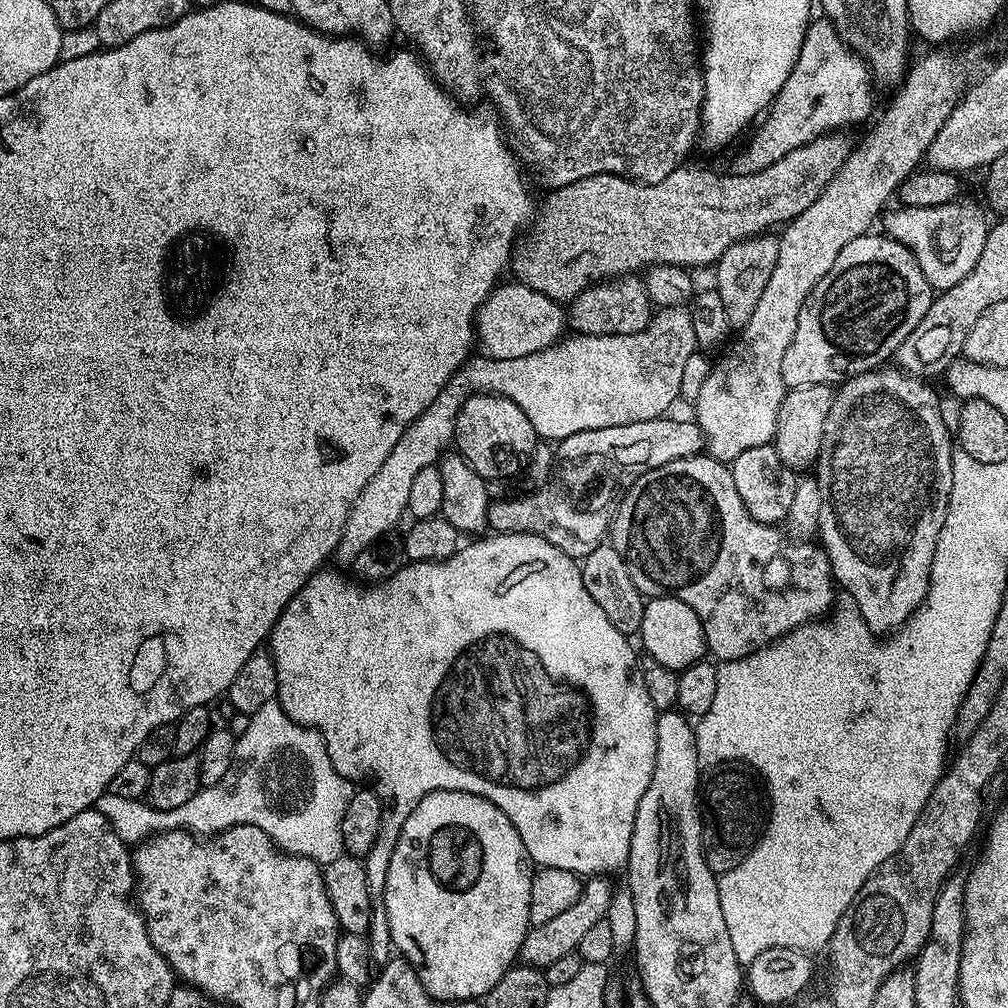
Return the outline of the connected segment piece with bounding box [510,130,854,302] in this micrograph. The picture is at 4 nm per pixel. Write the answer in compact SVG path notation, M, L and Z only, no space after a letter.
M837 130L835 132L828 132L825 136L814 138L806 146L798 146L794 150L790 150L790 154L778 158L778 162L766 166L761 172L719 176L718 173L711 172L708 168L688 168L689 166L681 166L675 168L670 175L662 178L662 182L658 182L657 184L641 184L639 180L629 180L626 176L615 176L614 174L606 174L605 172L594 174L590 178L582 178L578 182L570 182L566 186L549 191L547 193L549 196L545 198L544 204L542 200L530 227L527 229L526 235L517 243L512 253L510 272L516 275L513 277L519 283L530 286L536 292L546 294L552 300L557 302L571 302L576 299L578 294L582 294L597 282L607 282L622 276L640 274L658 264L673 264L675 268L686 268L689 270L704 268L707 264L708 267L715 265L716 261L722 258L722 254L731 244L737 244L739 240L747 240L750 236L767 233L769 230L772 230L775 224L777 226L787 224L789 220L793 220L795 216L802 214L802 210L807 210L818 199L818 194L822 194L822 190L826 190L830 178L834 178L834 174L838 174L838 170L844 165L854 149L853 142L848 141L844 135L843 131Z

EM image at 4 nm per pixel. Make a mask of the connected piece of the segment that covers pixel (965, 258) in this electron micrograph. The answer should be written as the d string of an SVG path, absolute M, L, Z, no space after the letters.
M962 201L930 207L900 206L883 217L885 233L910 249L928 284L938 292L957 285L974 268L988 237L990 226L979 206Z

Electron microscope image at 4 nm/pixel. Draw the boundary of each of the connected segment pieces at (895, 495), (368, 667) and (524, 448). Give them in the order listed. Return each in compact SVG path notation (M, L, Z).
M881 366L872 369L871 372L849 376L835 389L830 414L826 418L826 426L822 434L820 456L814 465L814 475L824 499L818 540L832 567L832 579L843 591L845 588L852 595L849 596L851 603L855 604L856 609L862 614L868 629L877 634L891 634L899 630L920 609L920 604L928 593L928 575L932 569L938 534L942 534L942 522L946 522L946 510L952 489L954 436L950 431L950 424L944 421L944 416L940 413L940 404L928 384L931 383L925 382L921 377L910 376L896 366Z
M497 532L473 540L476 540L473 544L465 543L445 560L405 563L398 574L384 584L361 586L340 572L318 571L284 607L272 627L270 651L278 674L276 699L282 710L286 710L295 724L316 729L326 742L334 770L353 782L365 780L368 783L365 785L370 786L384 807L384 824L378 830L374 846L363 857L366 886L370 886L373 898L383 897L386 874L390 874L390 858L394 858L394 846L398 834L402 834L402 826L406 826L406 818L410 818L414 806L418 806L426 794L438 790L469 792L494 802L494 806L510 818L514 830L518 830L533 865L577 874L612 874L608 872L619 868L621 871L628 863L638 802L642 794L646 794L646 786L650 786L654 774L658 713L653 704L648 703L646 682L642 682L638 667L638 652L632 649L628 641L631 639L606 618L602 606L590 598L582 582L580 564L558 550L558 546L546 542L546 538L534 534Z
M470 396L456 415L455 451L486 482L508 480L519 472L521 475L536 453L537 443L538 437L534 426L530 426L530 418L526 418L526 414L522 414L522 410L505 396Z

